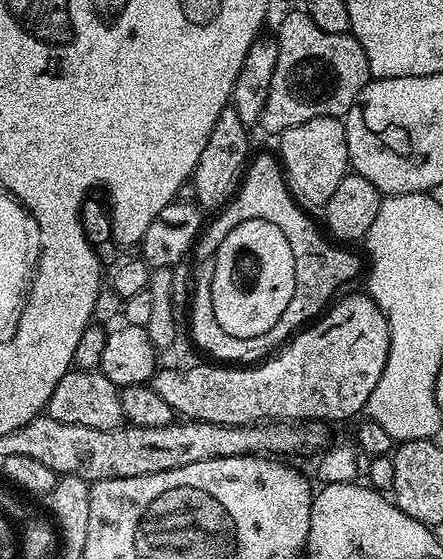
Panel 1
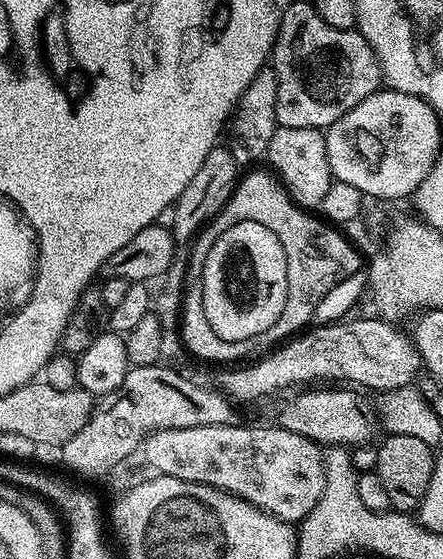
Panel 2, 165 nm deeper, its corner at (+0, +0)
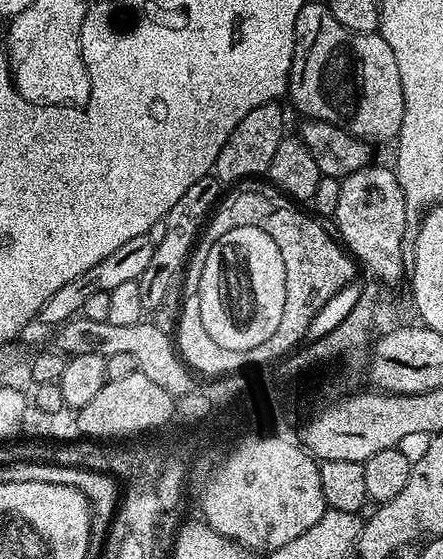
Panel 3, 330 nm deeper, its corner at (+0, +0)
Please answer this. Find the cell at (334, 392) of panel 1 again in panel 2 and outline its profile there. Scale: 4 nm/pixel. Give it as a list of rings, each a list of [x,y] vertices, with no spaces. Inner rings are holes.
[[[163,363],[129,367],[122,386],[95,401],[92,416],[67,442],[59,445],[58,460],[69,473],[80,476],[104,476],[116,468],[145,438],[161,428],[197,428],[211,424],[231,424],[237,419],[233,401],[215,387],[207,388]]]

